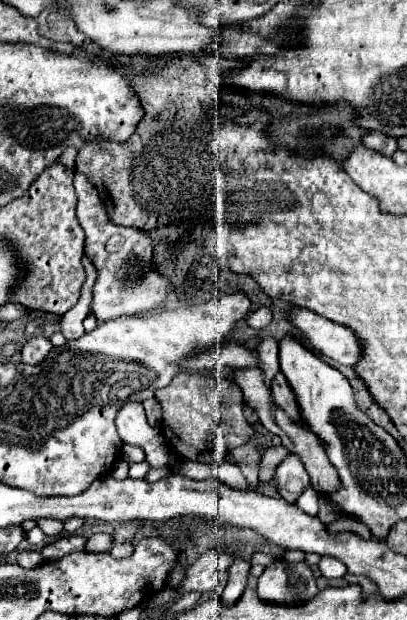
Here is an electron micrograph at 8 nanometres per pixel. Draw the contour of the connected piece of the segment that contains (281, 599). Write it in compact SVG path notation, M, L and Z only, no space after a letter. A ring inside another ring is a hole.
M276 560L258 578L258 596L276 604L302 604L318 594L316 578L304 564Z

